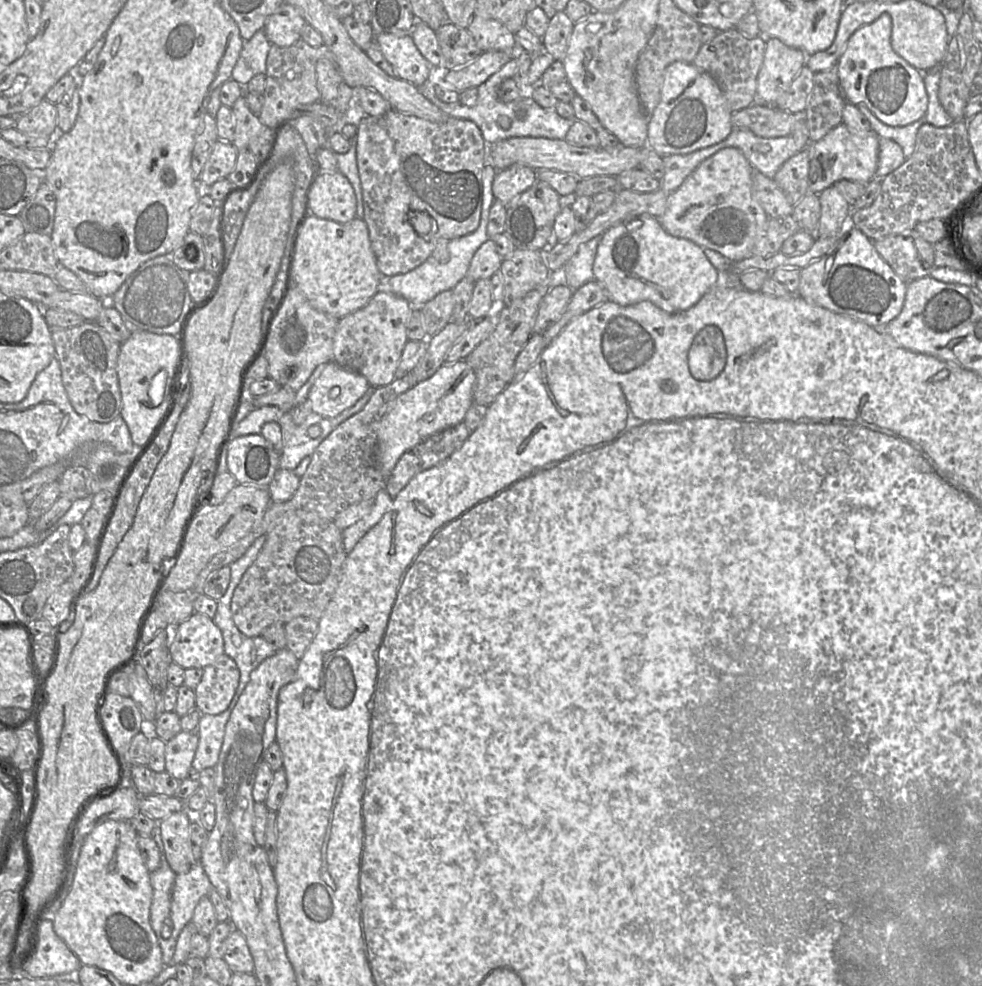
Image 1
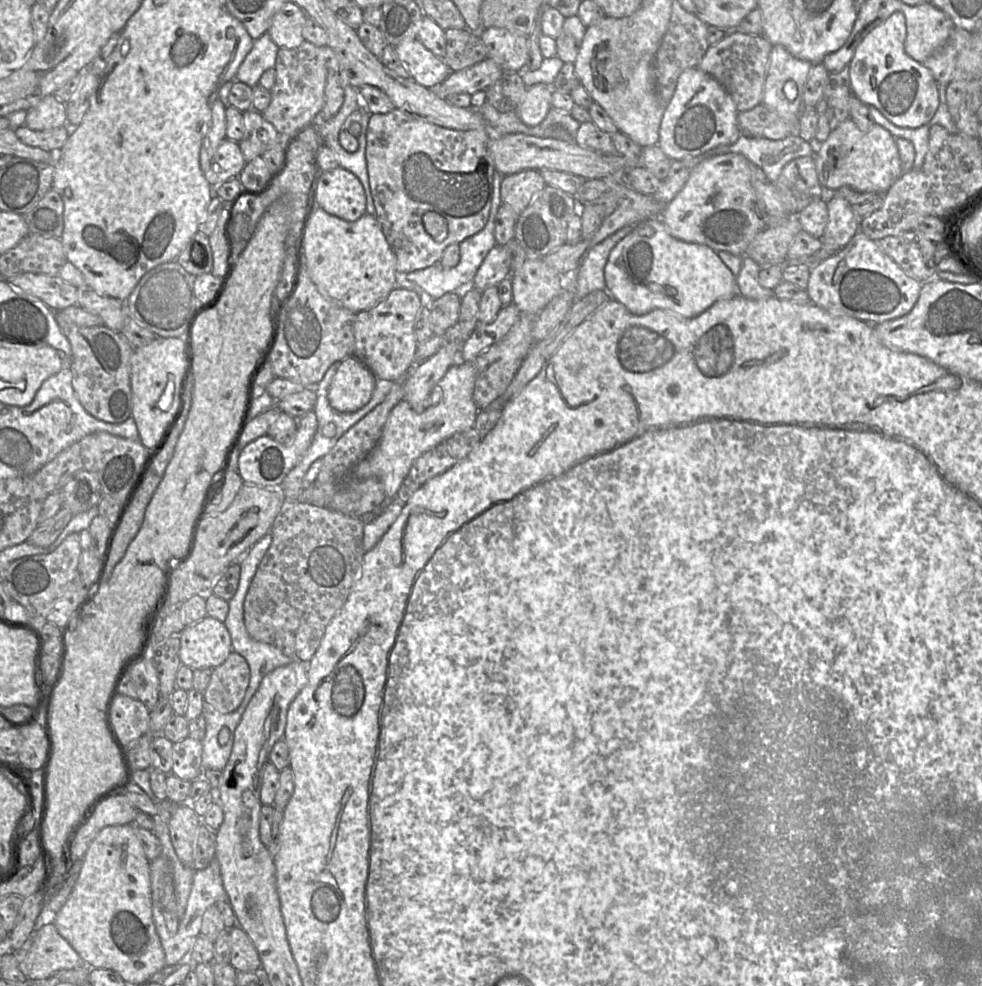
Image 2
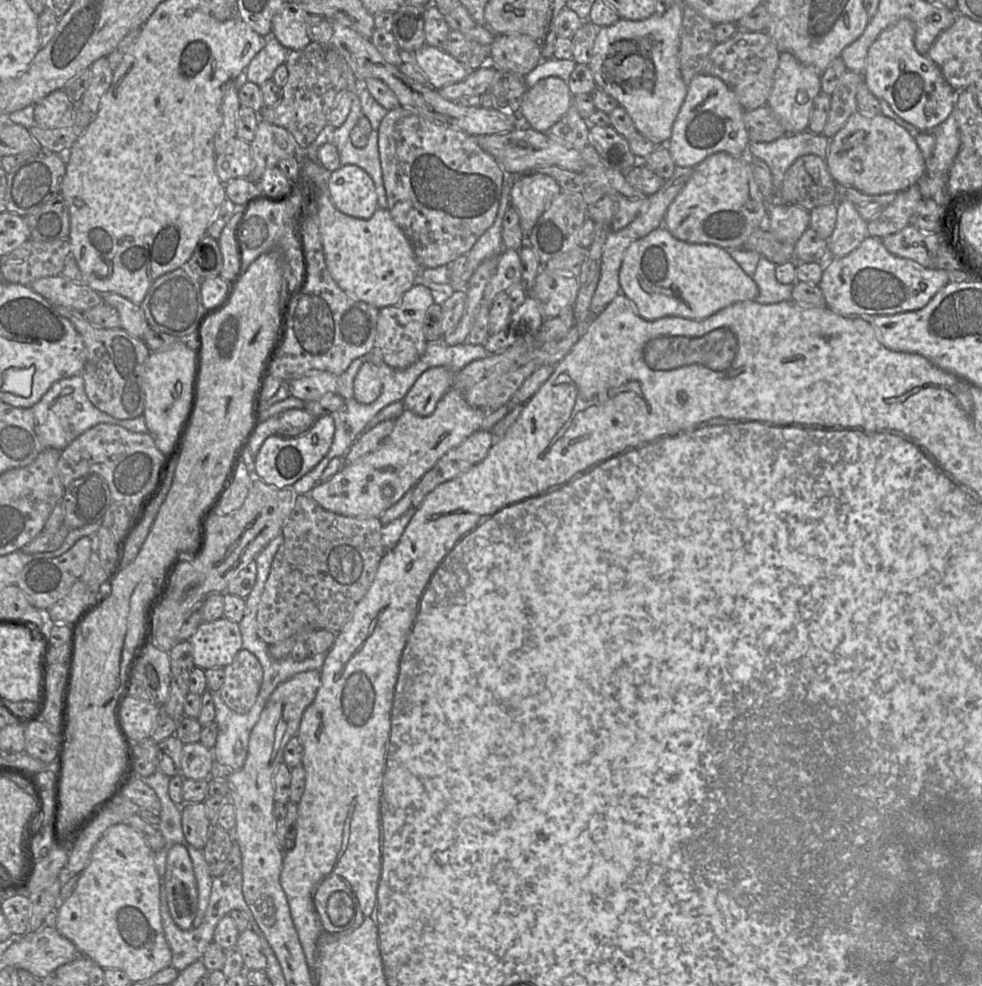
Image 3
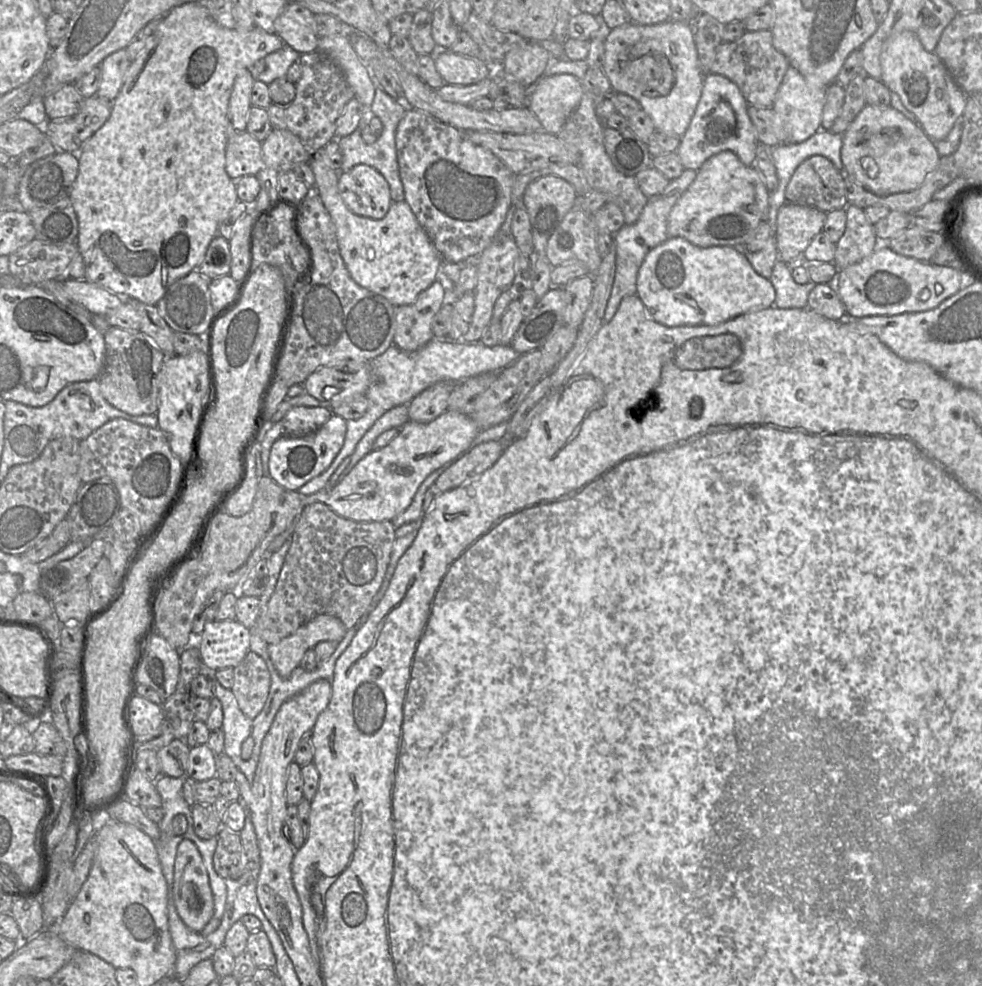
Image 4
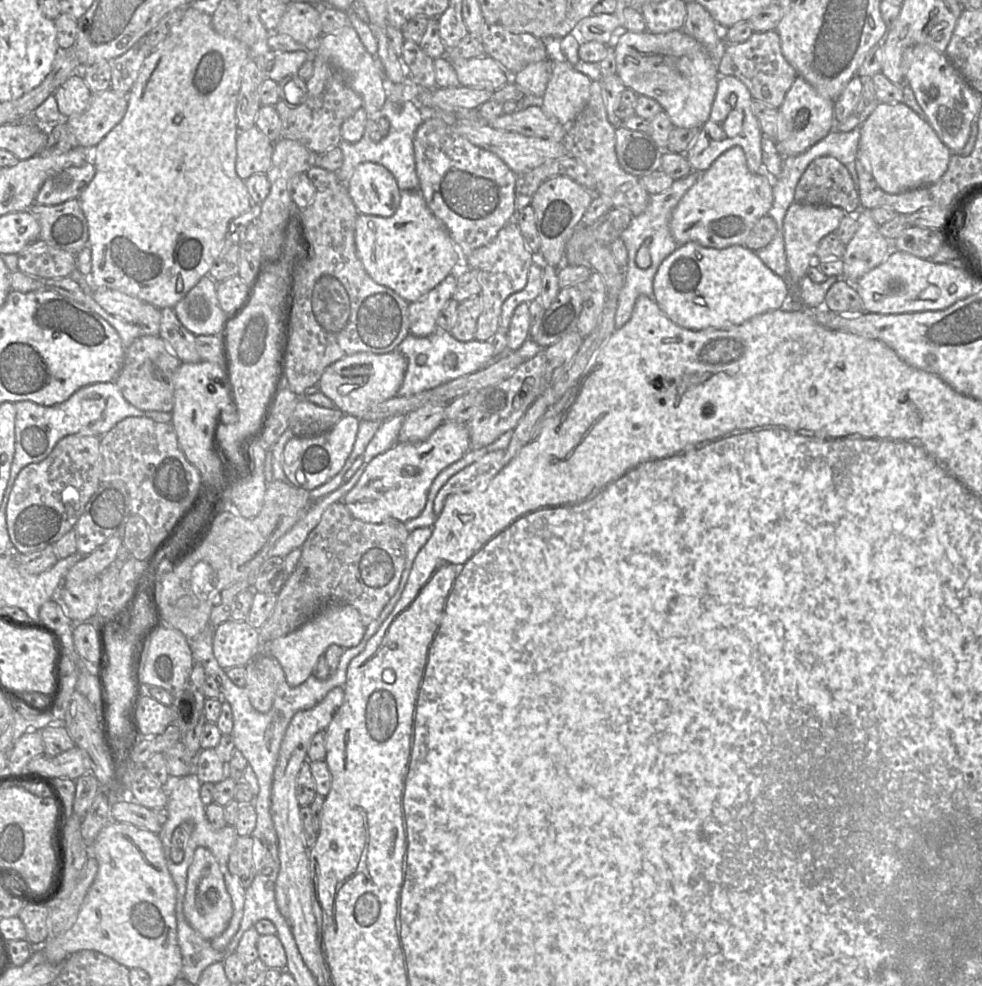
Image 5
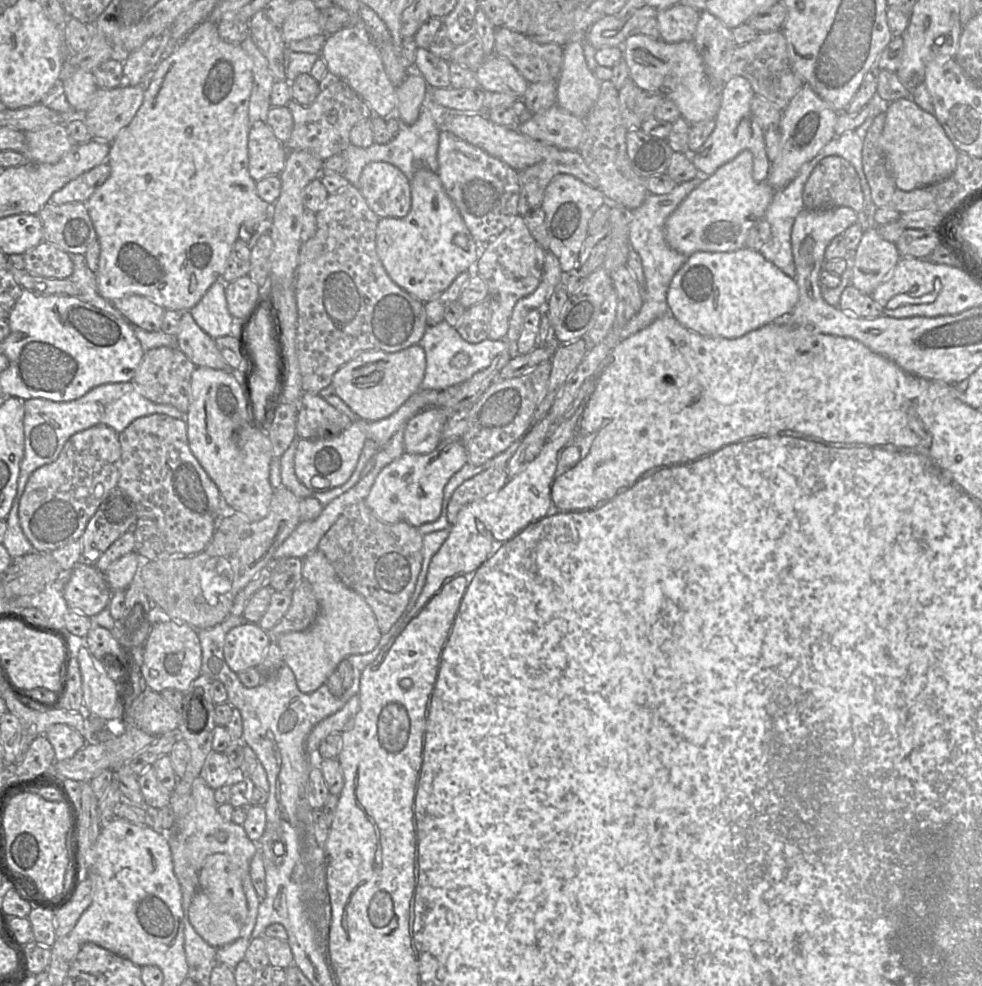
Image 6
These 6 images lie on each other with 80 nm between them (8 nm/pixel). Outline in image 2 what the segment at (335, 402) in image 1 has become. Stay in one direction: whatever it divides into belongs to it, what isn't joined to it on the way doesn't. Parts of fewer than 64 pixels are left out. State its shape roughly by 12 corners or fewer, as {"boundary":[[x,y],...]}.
{"boundary":[[355,357],[343,359],[327,390],[339,412],[371,399],[373,372]]}

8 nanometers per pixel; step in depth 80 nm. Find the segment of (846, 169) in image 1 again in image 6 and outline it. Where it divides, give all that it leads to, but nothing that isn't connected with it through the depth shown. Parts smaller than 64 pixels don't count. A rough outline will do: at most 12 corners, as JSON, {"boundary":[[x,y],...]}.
{"boundary":[[912,99],[884,107],[881,146],[905,192],[949,178],[959,151]]}

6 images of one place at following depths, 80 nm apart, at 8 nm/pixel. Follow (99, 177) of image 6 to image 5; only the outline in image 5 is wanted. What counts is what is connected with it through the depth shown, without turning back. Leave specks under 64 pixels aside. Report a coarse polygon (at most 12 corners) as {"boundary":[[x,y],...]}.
{"boundary":[[92,163],[60,171],[44,182],[35,204],[77,199],[93,180]]}

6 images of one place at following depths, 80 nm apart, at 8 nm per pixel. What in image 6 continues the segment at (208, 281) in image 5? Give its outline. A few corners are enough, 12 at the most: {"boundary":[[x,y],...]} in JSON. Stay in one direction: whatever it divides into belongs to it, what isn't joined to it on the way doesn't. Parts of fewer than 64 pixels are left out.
{"boundary":[[215,282],[189,310],[214,339],[232,335],[225,282]]}

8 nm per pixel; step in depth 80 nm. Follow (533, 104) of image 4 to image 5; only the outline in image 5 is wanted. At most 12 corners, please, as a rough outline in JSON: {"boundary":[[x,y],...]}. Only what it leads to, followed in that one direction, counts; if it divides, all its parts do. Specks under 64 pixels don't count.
{"boundary":[[560,53],[539,105],[568,126],[592,82]]}

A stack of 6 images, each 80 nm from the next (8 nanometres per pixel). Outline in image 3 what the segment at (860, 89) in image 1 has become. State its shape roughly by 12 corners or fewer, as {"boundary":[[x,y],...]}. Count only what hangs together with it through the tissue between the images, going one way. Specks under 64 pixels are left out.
{"boundary":[[907,18],[868,50],[862,81],[931,132],[957,92],[916,50]]}

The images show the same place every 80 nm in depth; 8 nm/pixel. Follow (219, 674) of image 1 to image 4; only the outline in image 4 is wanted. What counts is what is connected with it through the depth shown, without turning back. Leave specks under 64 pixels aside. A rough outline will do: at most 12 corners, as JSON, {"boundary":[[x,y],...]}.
{"boundary":[[249,651],[234,667],[231,687],[254,719],[271,686],[266,662]]}

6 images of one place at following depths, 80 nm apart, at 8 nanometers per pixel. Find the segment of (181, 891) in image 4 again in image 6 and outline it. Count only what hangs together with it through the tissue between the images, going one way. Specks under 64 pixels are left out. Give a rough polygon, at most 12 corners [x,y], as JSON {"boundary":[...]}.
{"boundary":[[207,856],[188,910],[214,948],[240,936],[245,871]]}

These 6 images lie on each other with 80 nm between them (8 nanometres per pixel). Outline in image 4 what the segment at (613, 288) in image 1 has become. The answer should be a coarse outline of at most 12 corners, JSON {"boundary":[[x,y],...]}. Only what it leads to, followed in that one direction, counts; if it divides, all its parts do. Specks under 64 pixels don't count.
{"boundary":[[669,237],[636,295],[666,326],[718,325],[774,306],[732,246]]}

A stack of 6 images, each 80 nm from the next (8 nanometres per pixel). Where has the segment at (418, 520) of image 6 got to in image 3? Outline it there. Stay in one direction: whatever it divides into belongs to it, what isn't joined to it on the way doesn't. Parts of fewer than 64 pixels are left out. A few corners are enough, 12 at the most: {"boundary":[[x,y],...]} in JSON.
{"boundary":[[451,387],[431,415],[405,409],[377,450],[308,495],[379,518],[486,410]]}

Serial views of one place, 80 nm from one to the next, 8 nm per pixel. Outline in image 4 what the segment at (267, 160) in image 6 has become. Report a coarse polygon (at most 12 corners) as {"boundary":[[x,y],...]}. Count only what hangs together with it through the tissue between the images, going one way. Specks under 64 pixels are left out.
{"boundary":[[246,131],[228,140],[232,180],[259,173],[262,142]]}

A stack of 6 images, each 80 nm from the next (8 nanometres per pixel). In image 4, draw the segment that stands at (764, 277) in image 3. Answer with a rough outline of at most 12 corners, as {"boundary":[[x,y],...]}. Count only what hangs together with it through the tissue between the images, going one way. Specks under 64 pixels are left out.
{"boundary":[[777,260],[769,278],[774,306],[806,308],[815,283],[798,284]]}

